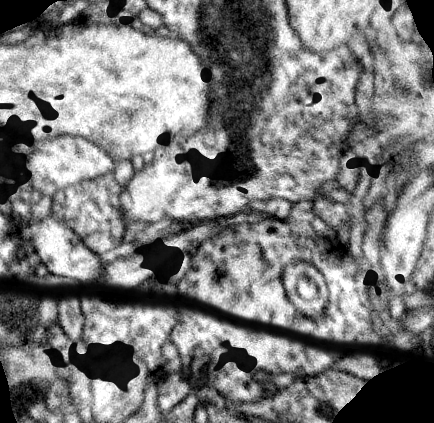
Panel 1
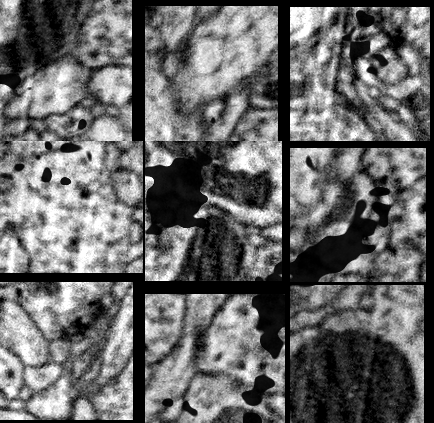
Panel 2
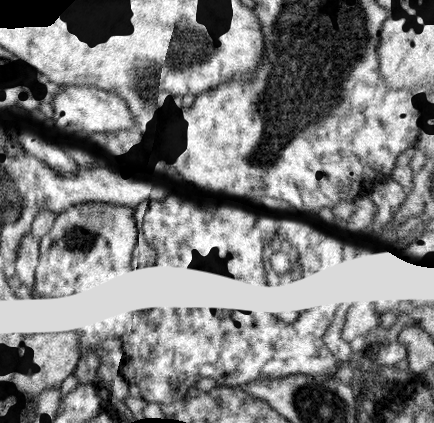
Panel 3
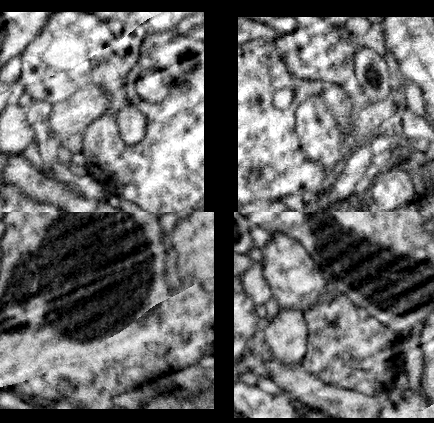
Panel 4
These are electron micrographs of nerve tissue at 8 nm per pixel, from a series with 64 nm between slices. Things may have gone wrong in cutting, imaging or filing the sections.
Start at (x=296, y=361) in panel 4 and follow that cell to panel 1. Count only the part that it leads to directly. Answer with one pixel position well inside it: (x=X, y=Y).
(x=64, y=253)

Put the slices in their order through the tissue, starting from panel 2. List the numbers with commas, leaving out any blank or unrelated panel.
2, 4, 3, 1

